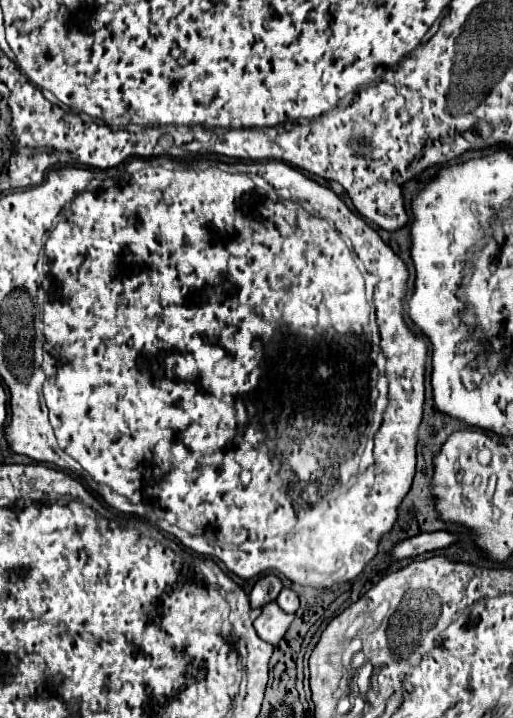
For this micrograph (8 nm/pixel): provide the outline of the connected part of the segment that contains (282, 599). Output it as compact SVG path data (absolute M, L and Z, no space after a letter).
M284 588L284 590L280 592L280 596L276 598L276 602L278 602L278 606L280 606L284 612L294 614L294 612L298 610L298 594L296 594L294 590L290 590L290 588Z

